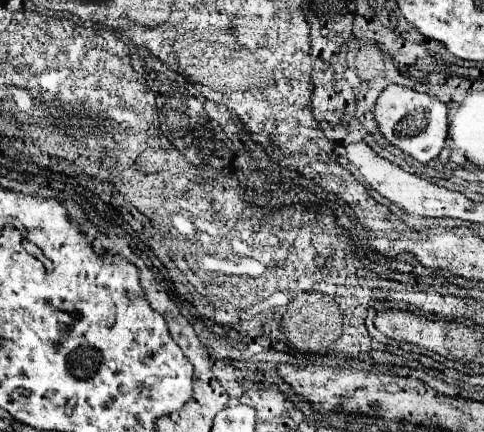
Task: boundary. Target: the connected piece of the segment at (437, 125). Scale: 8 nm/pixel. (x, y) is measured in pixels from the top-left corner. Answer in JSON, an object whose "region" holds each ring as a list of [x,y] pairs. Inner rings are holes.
{"region":[[[397,84],[385,88],[375,106],[375,120],[379,124],[379,132],[393,146],[399,146],[403,152],[411,154],[421,164],[427,164],[429,160],[441,154],[447,142],[447,128],[449,128],[447,116],[449,116],[449,108],[439,98]]]}

